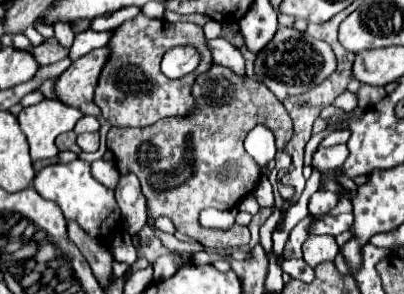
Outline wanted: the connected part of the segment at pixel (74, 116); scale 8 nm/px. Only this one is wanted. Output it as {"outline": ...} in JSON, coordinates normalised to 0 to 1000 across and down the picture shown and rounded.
{"outline":[[[104,340],[89,361],[59,367],[45,388],[45,415],[74,490],[74,537],[109,544],[139,531],[139,463],[173,449],[193,401],[203,401],[203,381],[163,367],[158,354],[144,354],[144,340]]]}

